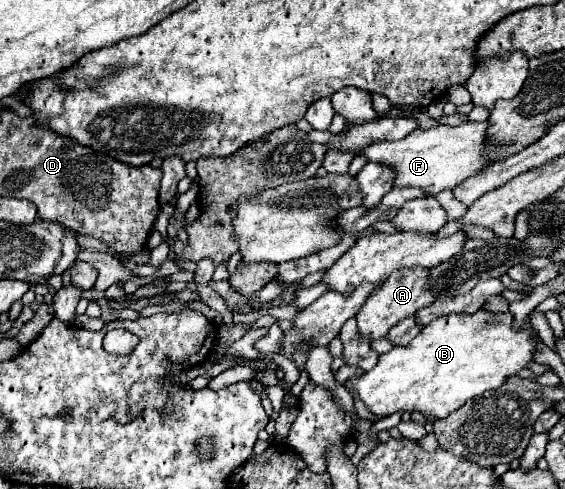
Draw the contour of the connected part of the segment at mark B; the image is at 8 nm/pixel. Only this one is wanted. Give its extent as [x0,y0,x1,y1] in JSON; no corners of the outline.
[344,310,534,420]

